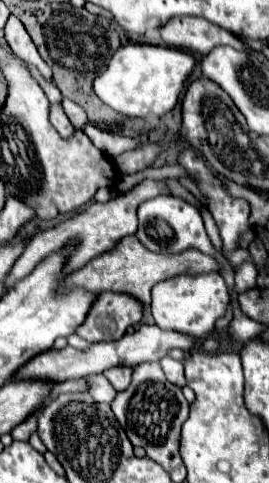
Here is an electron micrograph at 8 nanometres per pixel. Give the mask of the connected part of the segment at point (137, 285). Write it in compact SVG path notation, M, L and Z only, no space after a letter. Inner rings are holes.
M130 235L130 237L124 237L118 243L118 247L112 249L110 253L104 253L104 255L92 259L82 269L74 271L66 279L66 283L76 285L76 287L84 287L86 291L92 291L92 293L104 293L104 291L132 293L134 297L138 297L138 301L148 305L150 303L150 291L156 283L178 277L178 275L202 275L202 273L220 273L218 261L210 255L204 255L204 253L196 251L196 249L188 249L188 251L182 251L182 253L176 253L176 255L152 253L134 235ZM102 279L106 281L104 291L102 291L102 285L100 285Z

